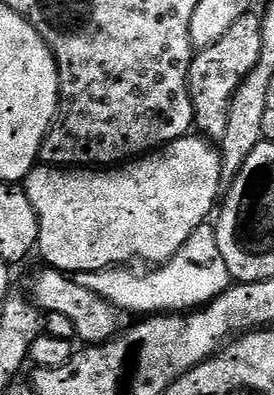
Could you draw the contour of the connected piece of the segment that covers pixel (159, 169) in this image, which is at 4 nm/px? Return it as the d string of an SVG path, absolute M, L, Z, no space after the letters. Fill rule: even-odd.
M186 134L140 158L134 158L120 166L109 166L104 170L94 170L89 166L73 166L70 168L65 166L35 166L25 175L23 187L37 215L37 221L39 222L37 248L48 267L56 268L58 272L76 274L78 272L98 272L104 268L114 266L129 266L132 265L132 260L142 260L145 266L160 266L167 263L179 251L183 242L187 242L187 238L191 238L191 234L200 224L206 223L214 215L219 204L219 197L223 192L221 153L208 139L197 134Z

